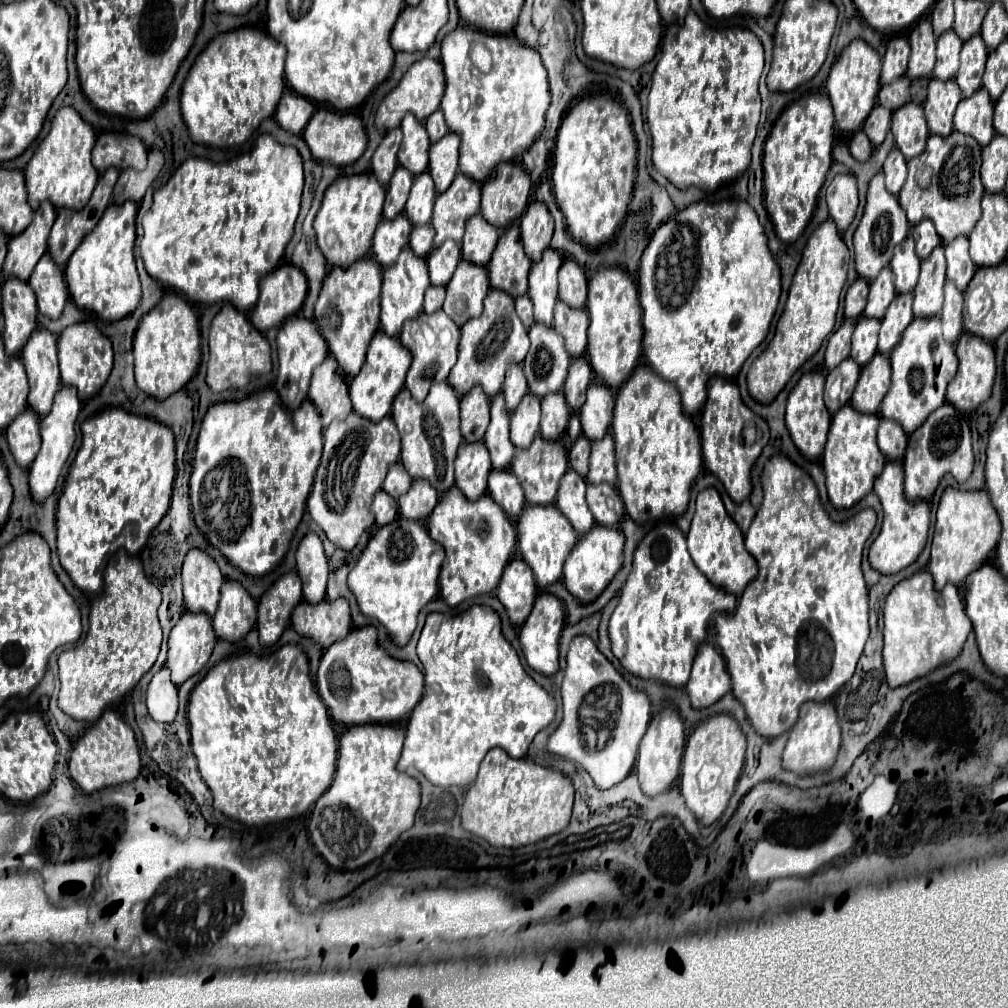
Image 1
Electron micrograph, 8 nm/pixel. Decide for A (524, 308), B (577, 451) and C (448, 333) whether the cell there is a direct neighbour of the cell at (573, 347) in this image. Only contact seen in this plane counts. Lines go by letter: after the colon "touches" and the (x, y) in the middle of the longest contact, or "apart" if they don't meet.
A: apart
B: apart
C: apart

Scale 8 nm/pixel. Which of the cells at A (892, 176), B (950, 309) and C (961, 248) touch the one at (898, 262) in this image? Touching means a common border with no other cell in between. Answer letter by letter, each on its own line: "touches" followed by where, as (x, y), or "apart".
A: apart
B: apart
C: apart

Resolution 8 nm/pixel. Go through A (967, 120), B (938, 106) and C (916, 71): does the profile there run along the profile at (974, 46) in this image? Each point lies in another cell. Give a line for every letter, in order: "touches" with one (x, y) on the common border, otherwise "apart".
A: touches (972, 93)
B: touches (959, 87)
C: apart

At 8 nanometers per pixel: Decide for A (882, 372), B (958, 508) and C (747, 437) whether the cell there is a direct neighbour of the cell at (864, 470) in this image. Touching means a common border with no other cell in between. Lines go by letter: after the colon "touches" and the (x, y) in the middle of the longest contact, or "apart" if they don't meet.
A: touches (861, 411)
B: apart
C: apart

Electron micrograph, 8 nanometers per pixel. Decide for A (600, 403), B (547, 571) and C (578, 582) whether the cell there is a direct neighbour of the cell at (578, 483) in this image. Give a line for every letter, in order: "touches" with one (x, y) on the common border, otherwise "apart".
A: apart
B: touches (567, 519)
C: touches (588, 531)

